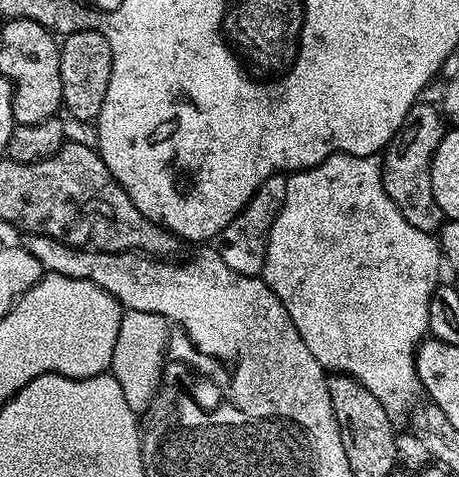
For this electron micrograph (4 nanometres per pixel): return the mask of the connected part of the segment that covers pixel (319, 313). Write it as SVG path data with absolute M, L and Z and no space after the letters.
M334 154L329 159L324 159L318 165L308 167L305 171L297 171L287 176L286 195L283 203L276 212L276 217L268 233L268 248L265 251L265 263L262 272L264 284L282 301L286 313L290 313L290 321L294 321L294 329L298 329L301 339L314 353L316 362L320 363L325 372L339 373L354 377L378 401L382 401L382 409L393 417L407 416L413 410L417 402L416 391L421 390L420 378L416 375L416 348L418 344L429 334L428 310L430 309L430 297L434 289L441 282L440 263L442 267L442 252L440 244L429 232L422 229L414 229L406 217L390 201L386 189L382 185L381 160L376 155L342 155Z

